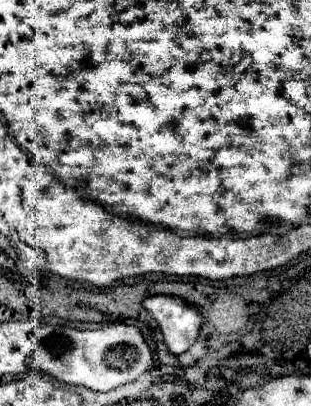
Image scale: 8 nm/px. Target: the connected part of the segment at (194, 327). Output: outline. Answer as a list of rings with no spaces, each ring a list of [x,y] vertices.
[[[153,295],[143,301],[143,307],[159,323],[165,335],[165,345],[171,353],[185,353],[199,337],[201,315],[193,305],[185,303],[183,299],[169,295]]]

